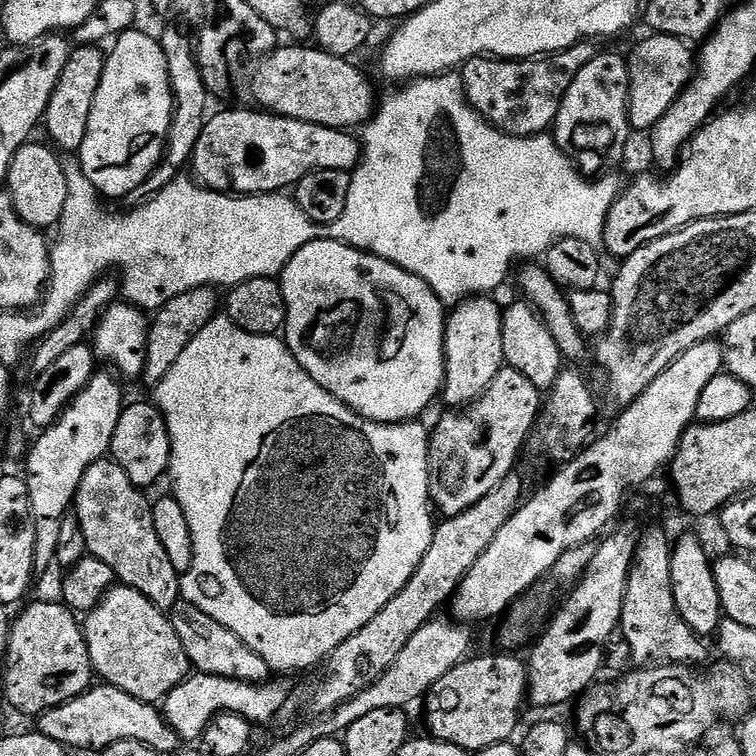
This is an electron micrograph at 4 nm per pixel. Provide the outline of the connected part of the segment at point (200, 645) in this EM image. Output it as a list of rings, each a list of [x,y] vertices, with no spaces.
[[[187,602],[175,604],[170,610],[170,619],[178,638],[182,638],[182,650],[186,650],[188,663],[197,673],[251,684],[259,684],[269,679],[268,663],[258,654],[254,654],[254,650],[250,650],[250,646],[246,646],[242,638],[238,638],[238,634],[222,626],[222,622],[214,622],[210,614],[202,614],[198,606]]]

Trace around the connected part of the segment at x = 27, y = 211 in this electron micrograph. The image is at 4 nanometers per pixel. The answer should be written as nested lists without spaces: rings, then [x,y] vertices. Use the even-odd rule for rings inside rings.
[[[36,143],[23,144],[18,154],[14,154],[14,162],[10,162],[8,171],[6,192],[11,196],[18,214],[27,224],[41,230],[55,229],[62,218],[62,210],[66,210],[68,183],[64,173],[65,161],[59,160],[55,156],[57,153],[47,143]]]

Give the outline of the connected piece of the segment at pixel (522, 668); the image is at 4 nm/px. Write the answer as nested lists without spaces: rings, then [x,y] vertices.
[[[500,654],[504,656],[476,656],[466,658],[458,666],[454,666],[454,670],[450,670],[446,674],[442,674],[442,678],[438,678],[438,682],[434,682],[434,686],[430,686],[428,695],[422,701],[424,707],[424,720],[428,723],[431,739],[441,740],[447,744],[453,744],[459,748],[465,748],[470,754],[478,754],[482,750],[486,750],[495,744],[502,744],[513,739],[512,735],[516,732],[516,723],[520,720],[520,707],[525,707],[526,697],[528,694],[528,665],[523,659],[519,660],[516,654]]]

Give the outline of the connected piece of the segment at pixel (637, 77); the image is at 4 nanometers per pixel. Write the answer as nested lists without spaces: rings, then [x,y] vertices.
[[[648,34],[648,37],[633,50],[627,53],[628,76],[632,79],[632,86],[628,93],[628,121],[632,123],[633,129],[637,133],[647,133],[674,106],[674,102],[687,88],[688,83],[692,81],[694,75],[694,52],[692,52],[685,41],[676,36],[661,36],[659,34]]]

